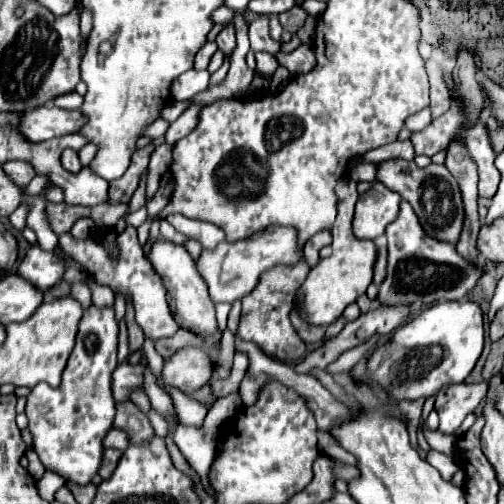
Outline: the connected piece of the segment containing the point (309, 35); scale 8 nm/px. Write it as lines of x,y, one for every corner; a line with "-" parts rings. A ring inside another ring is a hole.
307,16
305,24
301,26
301,30
297,32
297,38
303,42
303,44
309,44
313,40
313,32
315,32
315,16

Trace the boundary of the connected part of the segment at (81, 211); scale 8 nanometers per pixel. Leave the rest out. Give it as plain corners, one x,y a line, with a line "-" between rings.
51,202
47,204
47,218
49,218
49,224
57,236
61,236
63,232
69,232
71,226
75,224
75,220
81,216
87,216
87,208
65,206
63,202
61,204
51,204

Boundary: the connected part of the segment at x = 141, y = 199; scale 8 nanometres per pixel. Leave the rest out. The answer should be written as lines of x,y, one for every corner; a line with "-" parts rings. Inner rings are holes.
145,169
145,172
141,175
141,180
139,182
139,187
133,194
129,204
128,204
128,214
139,210
140,208
144,207
146,205
146,178
147,178
147,169

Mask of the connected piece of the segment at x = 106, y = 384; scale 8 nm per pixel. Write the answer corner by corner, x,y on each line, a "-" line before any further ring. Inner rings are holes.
91,304
83,310
77,342
73,354
69,354
61,384
51,388
41,382
27,398
25,414
33,434
33,450
39,454
39,460
47,470
77,484
89,484
99,472
103,438
113,428
115,400
111,394
111,374
117,366
117,334
119,324
113,306
99,308

